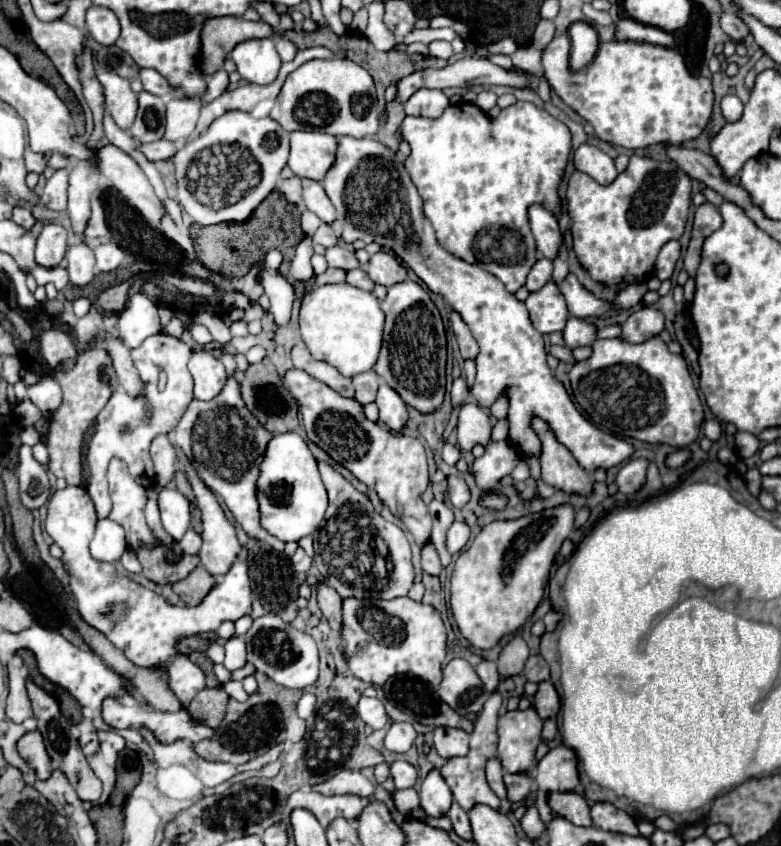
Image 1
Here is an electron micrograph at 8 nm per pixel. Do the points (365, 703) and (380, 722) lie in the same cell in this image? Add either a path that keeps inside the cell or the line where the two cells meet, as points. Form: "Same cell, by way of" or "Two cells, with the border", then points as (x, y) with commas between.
Same cell, by way of (369, 715)

